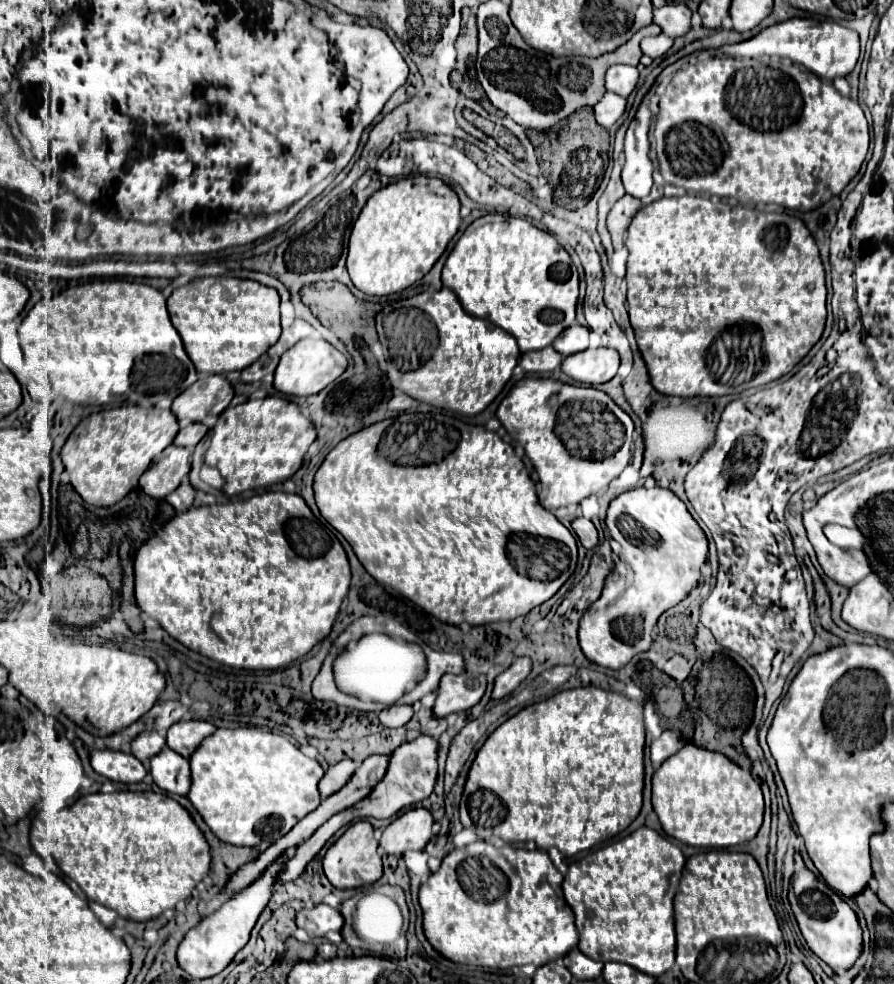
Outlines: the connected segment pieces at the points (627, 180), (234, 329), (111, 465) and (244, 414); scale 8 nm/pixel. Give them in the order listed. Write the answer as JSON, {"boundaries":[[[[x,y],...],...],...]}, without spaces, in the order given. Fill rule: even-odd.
{"boundaries":[[[[643,100],[625,136],[627,162],[623,166],[623,186],[625,192],[631,194],[633,198],[647,196],[653,186],[653,178],[651,178],[653,164],[649,160],[649,140],[647,140],[649,120],[651,120],[651,112],[647,108],[647,100]]],[[[233,276],[193,278],[171,292],[167,310],[199,378],[215,374],[224,376],[231,370],[251,366],[281,336],[277,290],[251,279]]],[[[121,406],[95,412],[83,418],[61,448],[61,460],[71,476],[75,492],[93,506],[111,506],[125,498],[139,482],[139,476],[161,454],[179,432],[175,414],[161,408]]],[[[267,396],[261,400],[247,400],[237,406],[229,406],[217,420],[213,432],[209,432],[209,448],[199,448],[193,454],[191,484],[201,490],[199,468],[201,464],[219,468],[225,478],[223,492],[235,496],[245,490],[267,488],[289,480],[303,464],[303,456],[311,442],[317,438],[315,426],[301,414],[295,402],[281,396]]]]}

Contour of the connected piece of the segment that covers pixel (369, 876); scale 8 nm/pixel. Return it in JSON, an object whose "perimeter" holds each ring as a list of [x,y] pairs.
{"perimeter":[[[367,820],[353,822],[347,828],[347,832],[327,850],[327,854],[323,858],[323,870],[325,870],[325,876],[329,878],[329,882],[341,890],[359,888],[359,886],[377,882],[383,874],[383,862],[377,852],[377,838],[375,838],[373,826]]]}

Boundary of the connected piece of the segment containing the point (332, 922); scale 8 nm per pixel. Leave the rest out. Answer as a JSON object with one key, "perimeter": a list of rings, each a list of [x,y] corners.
{"perimeter":[[[317,904],[313,908],[303,908],[297,912],[297,926],[313,938],[323,938],[327,932],[341,930],[343,916],[339,910],[327,904]]]}

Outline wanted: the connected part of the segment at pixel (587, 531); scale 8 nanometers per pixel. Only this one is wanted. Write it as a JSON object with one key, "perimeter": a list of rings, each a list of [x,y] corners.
{"perimeter":[[[579,516],[579,518],[573,520],[571,526],[573,526],[577,538],[581,540],[581,544],[583,544],[585,548],[593,548],[593,546],[597,546],[597,542],[599,542],[599,538],[597,538],[597,528],[593,526],[591,520]]]}

